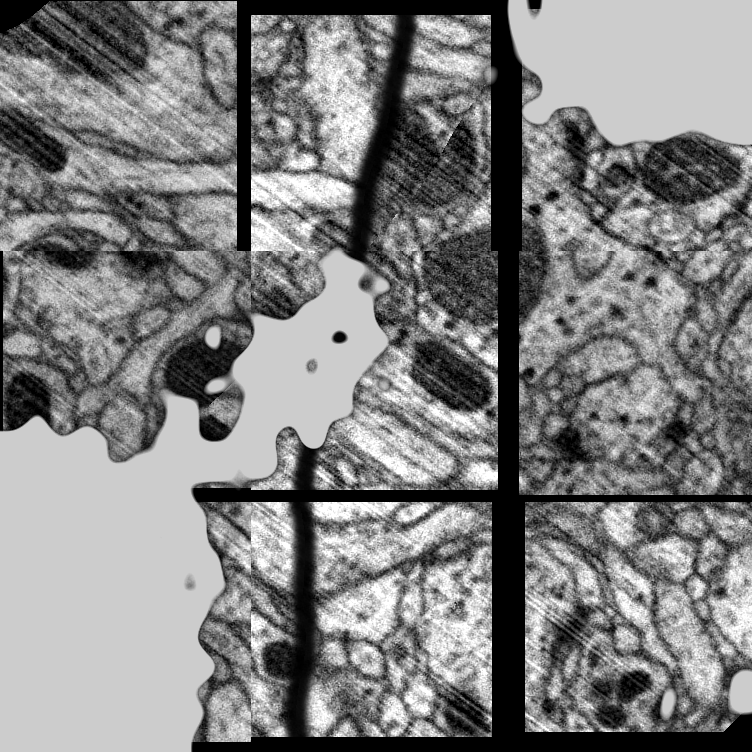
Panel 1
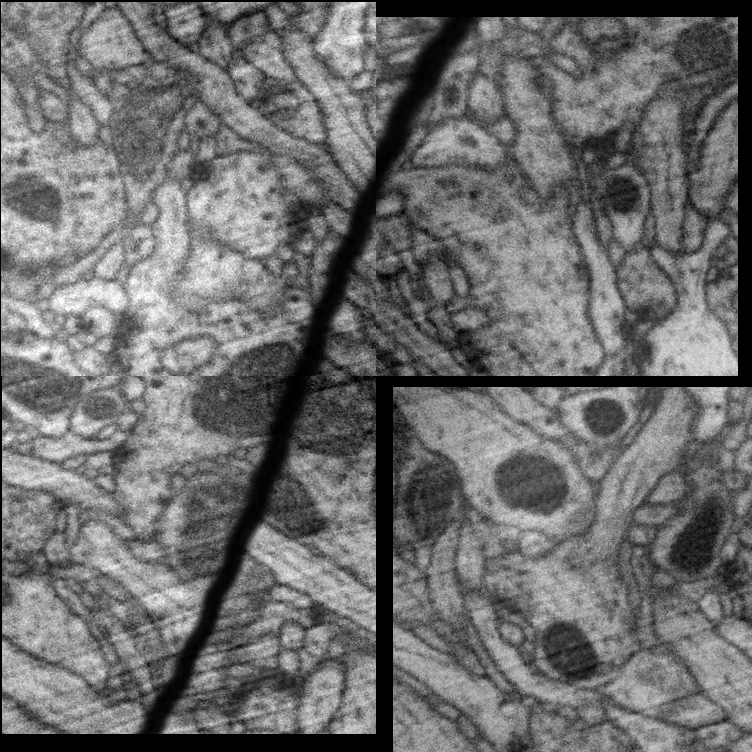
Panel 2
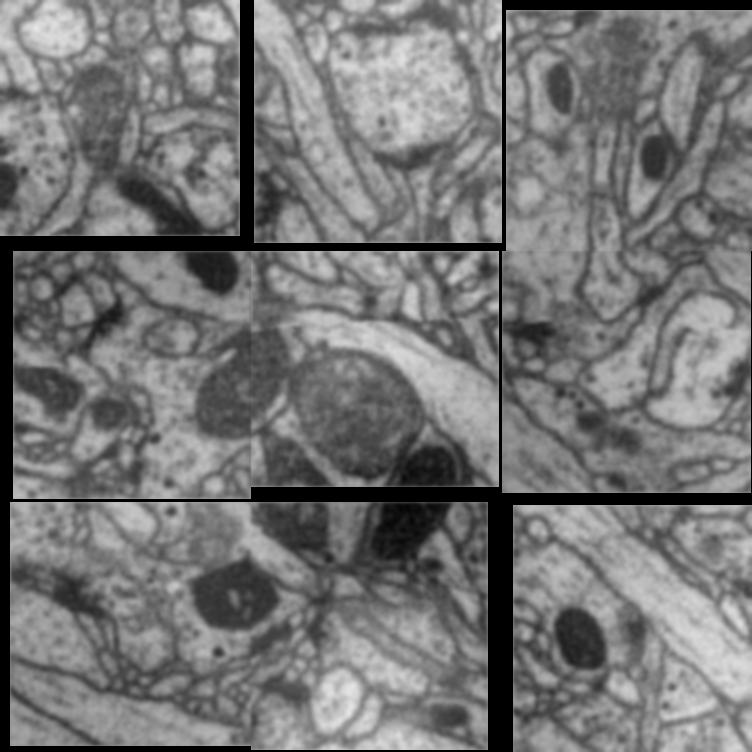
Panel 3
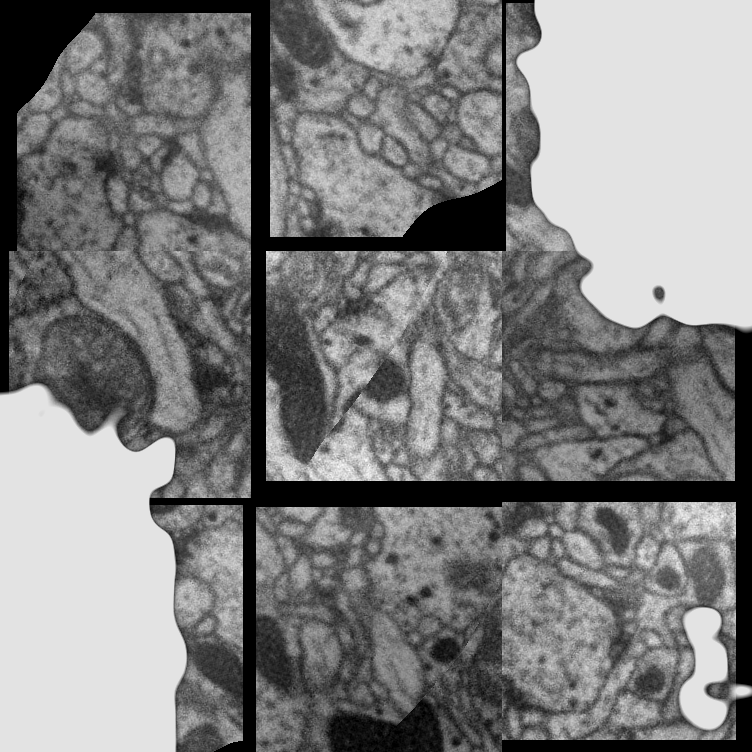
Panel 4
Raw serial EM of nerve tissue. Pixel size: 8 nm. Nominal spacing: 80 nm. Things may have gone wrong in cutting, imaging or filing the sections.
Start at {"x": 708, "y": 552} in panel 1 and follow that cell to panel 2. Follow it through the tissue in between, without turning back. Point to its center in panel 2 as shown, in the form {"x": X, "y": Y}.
{"x": 255, "y": 24}

